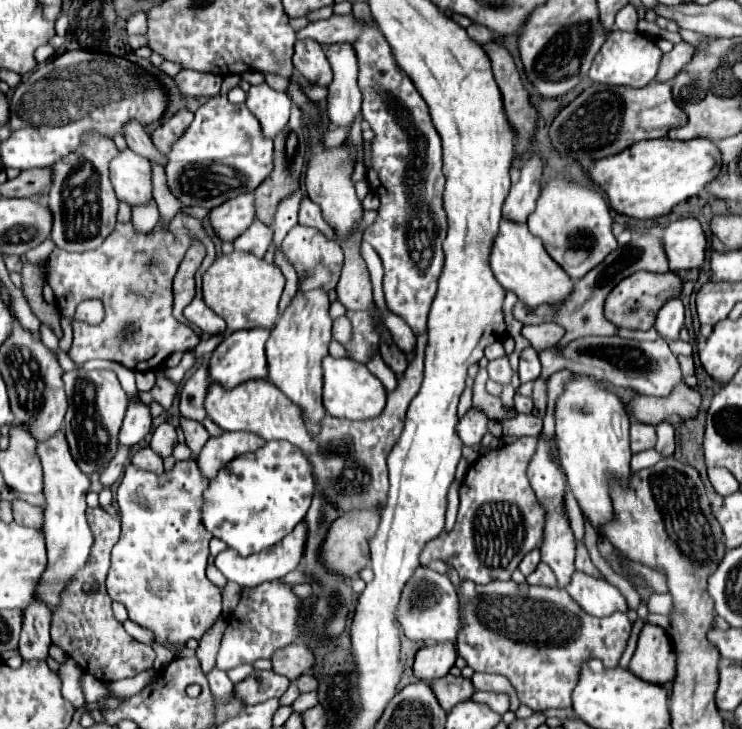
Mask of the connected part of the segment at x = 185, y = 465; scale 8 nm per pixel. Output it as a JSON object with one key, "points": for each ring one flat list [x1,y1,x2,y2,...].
{"points":[[195,460,175,462,171,470,163,474,151,474,139,470,133,464,125,468,123,480,117,488,117,504,121,514,121,538,111,552,111,568,107,576,107,592,113,600,121,602,129,618,139,626,153,630,159,644,185,644,189,638,201,640,207,630,221,616,221,590,211,584,205,576,207,558,209,558,209,540,211,532,205,530,201,522,203,490,209,480,203,478]]}

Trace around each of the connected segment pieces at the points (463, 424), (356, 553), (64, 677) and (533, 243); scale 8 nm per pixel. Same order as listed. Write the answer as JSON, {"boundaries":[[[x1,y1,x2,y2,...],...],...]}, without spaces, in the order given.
{"boundaries":[[[473,408,457,424,457,436,463,442,463,446,469,446,469,448,479,444,485,432,487,432,487,416]],[[369,508,369,510,349,510,341,514,333,524,327,534,327,540,323,544,323,562,335,572,341,572,345,576,359,574,367,564,369,564,369,538,375,534,379,526,379,510]],[[67,658,65,664,61,664,59,678,63,682,63,698,69,700,78,709,86,704,84,693,80,686,82,668,73,662,73,658]],[[501,218,501,226,497,238,493,238,491,252,489,252,489,266,497,278,497,282,505,290,513,290,519,300,527,306,539,306,543,302,555,304,565,300,567,294,573,290,573,280,557,266,557,262,545,252,541,240,533,236,523,222,511,222,509,218]]]}

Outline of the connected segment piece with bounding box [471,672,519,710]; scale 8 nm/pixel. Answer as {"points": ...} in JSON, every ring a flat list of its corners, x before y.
{"points":[[475,672,475,676,471,678,475,690,485,690,485,692,497,692,497,694,507,694,509,702,511,702,511,710,517,710,517,696,515,696,515,688,507,682,507,678,503,678,501,674,483,674,483,672]]}

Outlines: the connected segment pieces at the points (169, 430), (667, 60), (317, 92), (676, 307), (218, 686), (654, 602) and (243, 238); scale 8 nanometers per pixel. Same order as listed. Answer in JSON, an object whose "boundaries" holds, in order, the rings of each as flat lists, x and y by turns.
{"boundaries":[[[161,424,155,428,153,438,151,438,151,448,161,456,169,456,173,446,177,444,177,434,175,434,175,426,171,424]],[[679,42,675,44,675,48,669,54,663,54,661,66,659,66,659,74,657,74,657,82,671,82,675,78,675,74,679,74,679,70,683,70,683,66,687,66,687,62,691,62,695,50,691,44,687,42]],[[301,86,301,89,307,95,307,97,314,102,319,102,321,100,325,100,328,95,327,87]],[[679,298,669,300,657,314,655,330,665,340,679,340,681,330,685,328,685,312]],[[213,668,207,676,209,680,209,686,211,686,211,694,213,694,213,700,217,704,223,704,227,700,231,700,233,696,233,682,229,680,229,676,217,668]],[[655,594,649,600,649,614,663,614,663,616,671,618,671,614,673,614,673,600,671,600,671,596]],[[255,220,237,240,235,240,235,248,243,250,243,252,251,252,259,258,265,256,269,244,273,238,273,230,269,226,265,226,263,222]]]}

